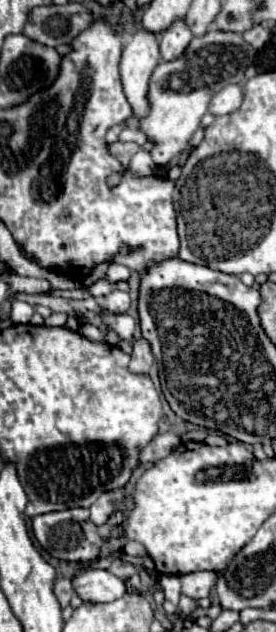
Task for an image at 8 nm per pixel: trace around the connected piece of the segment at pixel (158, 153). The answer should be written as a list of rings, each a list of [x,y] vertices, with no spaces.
[[[210,30],[208,34],[194,38],[180,58],[172,62],[160,62],[156,66],[148,84],[150,114],[138,120],[140,132],[144,132],[150,142],[154,142],[150,154],[156,166],[164,166],[170,158],[186,150],[192,134],[208,110],[212,96],[228,84],[246,82],[244,72],[248,66],[252,66],[254,58],[256,50],[240,34]]]

